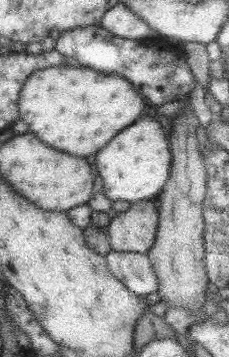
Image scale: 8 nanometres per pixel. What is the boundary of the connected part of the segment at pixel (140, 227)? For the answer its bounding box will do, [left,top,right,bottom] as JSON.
[106,200,159,254]

